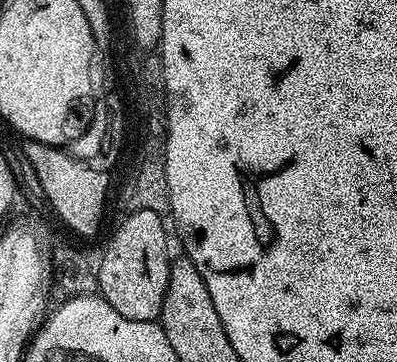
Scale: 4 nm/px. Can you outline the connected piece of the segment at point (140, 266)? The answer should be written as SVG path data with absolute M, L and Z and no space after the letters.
M137 214L129 222L120 224L119 228L108 235L109 243L101 254L101 263L95 266L97 275L97 289L100 297L104 298L119 316L136 322L157 322L163 308L163 296L167 296L167 280L169 279L169 238L165 235L166 219L155 218L153 214Z

